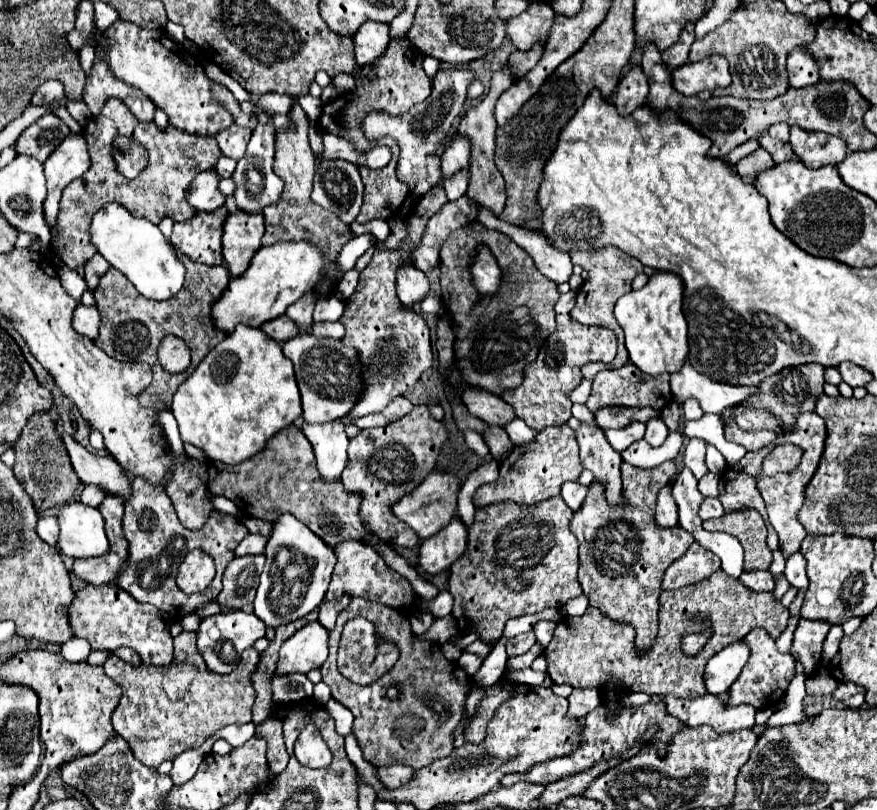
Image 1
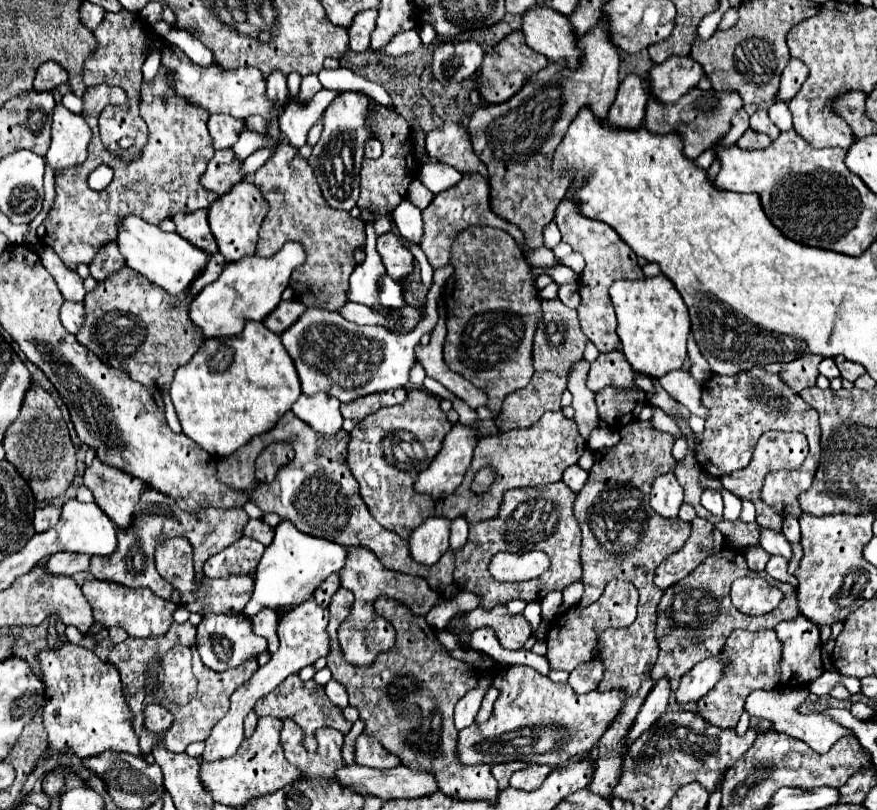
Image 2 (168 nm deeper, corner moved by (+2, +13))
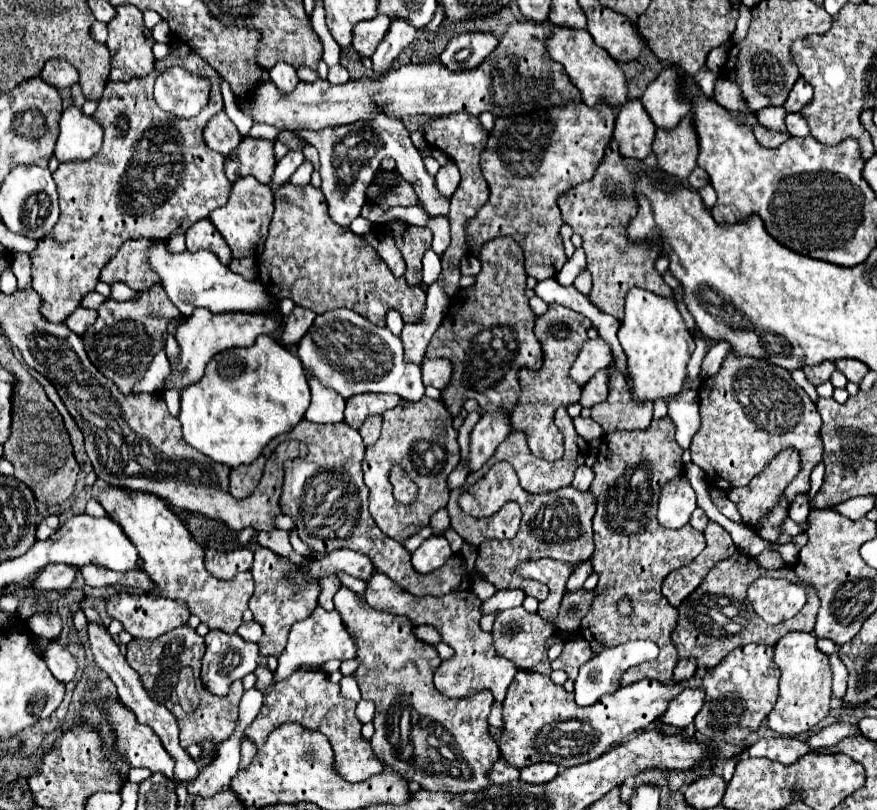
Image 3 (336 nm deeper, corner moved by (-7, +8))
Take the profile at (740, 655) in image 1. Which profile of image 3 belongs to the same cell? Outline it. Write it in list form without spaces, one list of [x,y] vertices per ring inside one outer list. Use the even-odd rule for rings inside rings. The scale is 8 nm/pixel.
[[[685,688],[679,696],[669,702],[669,708],[661,716],[661,720],[675,728],[687,728],[693,724],[693,718],[705,704],[703,688]]]

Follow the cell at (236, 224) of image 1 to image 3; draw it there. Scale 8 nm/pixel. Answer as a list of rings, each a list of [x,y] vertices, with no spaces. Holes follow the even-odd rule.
[[[249,176],[233,184],[229,202],[221,208],[215,208],[215,212],[209,214],[209,220],[215,224],[215,228],[225,238],[227,246],[233,252],[233,258],[259,258],[263,254],[263,246],[267,240],[273,212],[275,212],[275,206],[273,206],[271,186],[265,186],[253,176]]]

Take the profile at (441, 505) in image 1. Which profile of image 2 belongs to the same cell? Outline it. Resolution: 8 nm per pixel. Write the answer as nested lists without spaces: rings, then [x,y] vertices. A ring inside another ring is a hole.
[[[456,423],[444,439],[442,451],[432,461],[432,467],[422,471],[416,479],[416,491],[442,499],[450,495],[464,479],[472,461],[472,451],[478,441],[478,431]]]

